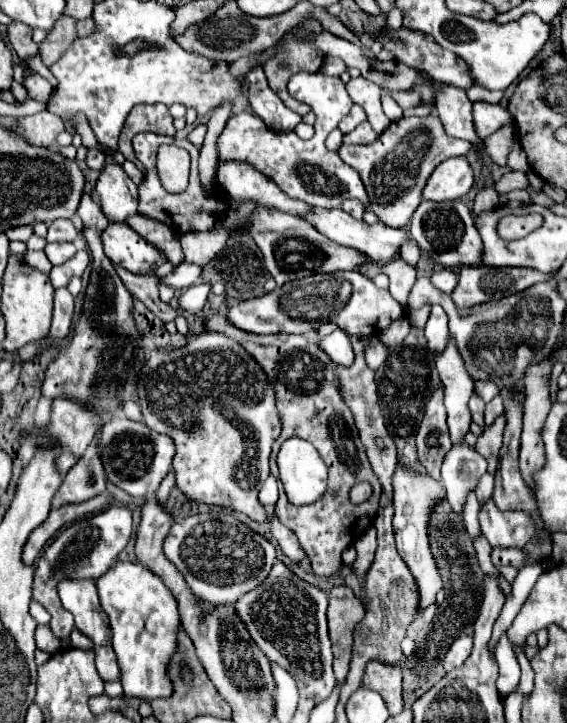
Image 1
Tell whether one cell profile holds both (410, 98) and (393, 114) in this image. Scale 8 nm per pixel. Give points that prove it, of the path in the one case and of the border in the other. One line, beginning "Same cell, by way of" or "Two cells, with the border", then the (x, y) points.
Two cells, with the border (386, 92), (387, 94), (392, 96), (397, 101), (398, 105), (400, 105), (400, 107), (402, 107), (402, 109), (404, 110)

